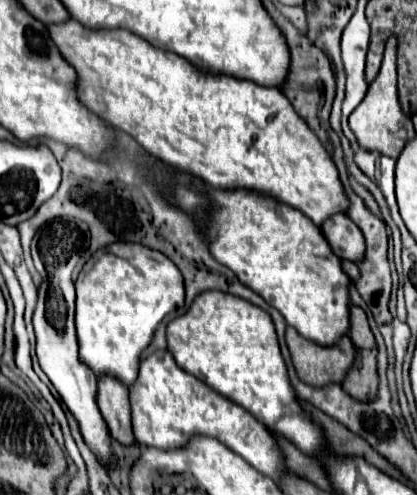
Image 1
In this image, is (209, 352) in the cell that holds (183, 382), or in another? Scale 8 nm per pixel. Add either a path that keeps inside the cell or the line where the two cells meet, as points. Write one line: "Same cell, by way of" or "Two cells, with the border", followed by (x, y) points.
Two cells, with the border (172, 354), (175, 362), (183, 370), (186, 370), (189, 374), (192, 374), (214, 390)

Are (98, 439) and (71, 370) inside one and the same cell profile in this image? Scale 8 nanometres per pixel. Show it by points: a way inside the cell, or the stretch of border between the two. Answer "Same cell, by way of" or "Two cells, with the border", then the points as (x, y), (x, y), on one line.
Same cell, by way of (83, 415), (71, 379)

